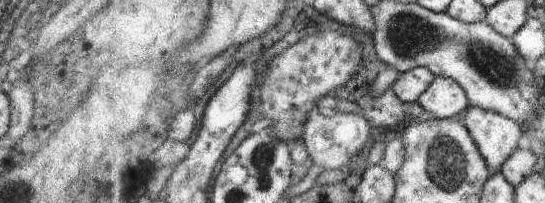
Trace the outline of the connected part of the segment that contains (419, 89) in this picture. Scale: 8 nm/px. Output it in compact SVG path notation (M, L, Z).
M417 67L415 70L403 73L394 89L405 102L419 102L436 78L436 74L430 68Z

